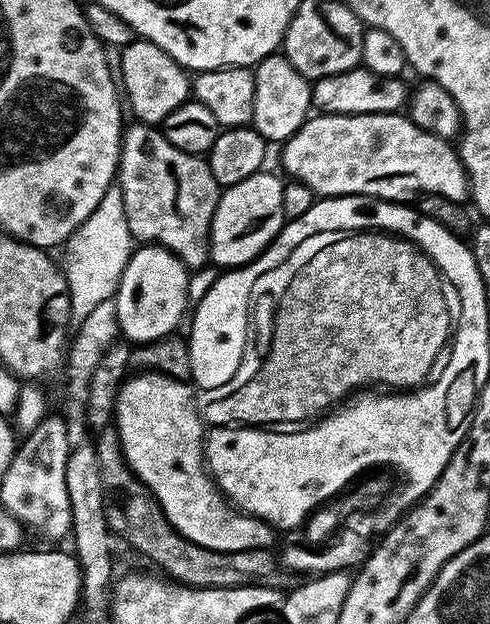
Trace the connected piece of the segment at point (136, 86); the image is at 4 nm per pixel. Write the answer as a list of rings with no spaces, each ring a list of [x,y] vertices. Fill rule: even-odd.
[[[135,38],[122,49],[122,88],[124,96],[130,99],[133,119],[143,124],[161,125],[172,110],[187,103],[192,96],[192,80],[187,69],[168,55],[151,40]],[[187,76],[187,77],[186,77]]]

